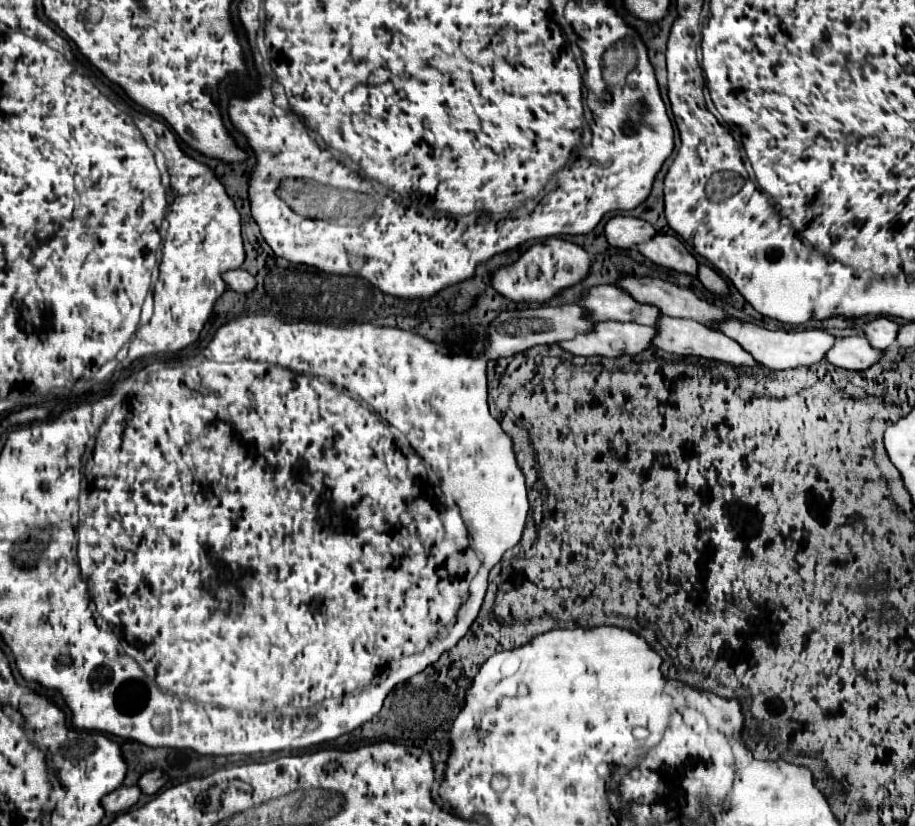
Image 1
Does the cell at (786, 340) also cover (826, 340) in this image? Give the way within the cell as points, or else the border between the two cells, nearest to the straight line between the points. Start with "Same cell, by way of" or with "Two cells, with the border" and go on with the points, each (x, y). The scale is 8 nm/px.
Same cell, by way of (806, 347)

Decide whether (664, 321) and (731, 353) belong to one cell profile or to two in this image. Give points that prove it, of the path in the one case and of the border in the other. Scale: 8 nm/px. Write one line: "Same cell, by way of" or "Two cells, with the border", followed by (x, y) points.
Same cell, by way of (696, 342)

